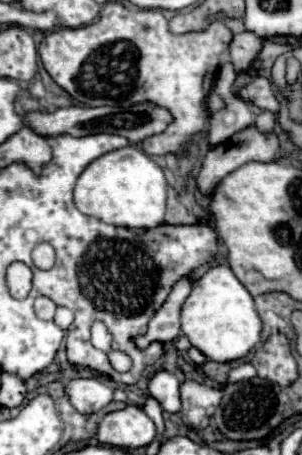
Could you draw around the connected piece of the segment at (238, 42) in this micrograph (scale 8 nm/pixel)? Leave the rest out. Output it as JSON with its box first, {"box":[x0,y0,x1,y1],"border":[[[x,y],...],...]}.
{"box":[231,32,263,74],"border":[[[241,32],[241,34],[233,36],[233,40],[231,40],[231,60],[235,64],[237,74],[245,72],[251,66],[253,58],[257,58],[257,54],[261,50],[261,42],[263,40],[253,32]]]}

